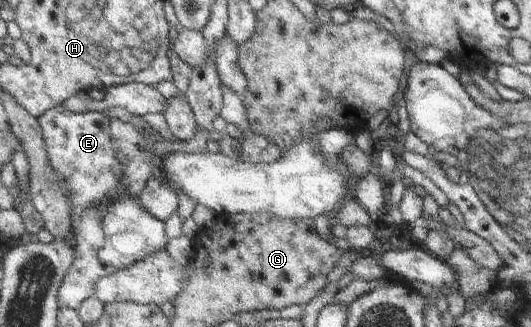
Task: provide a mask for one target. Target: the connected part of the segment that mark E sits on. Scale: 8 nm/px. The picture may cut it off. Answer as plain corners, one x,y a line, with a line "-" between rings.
62,106
47,110
45,114
39,116
47,144
49,162
53,166
53,170
57,174
61,174
61,178
65,178
65,184
71,192
71,202
73,202
71,218
74,226
76,255
71,270
67,272
63,284
59,288
60,308
69,306
73,310
78,309
87,298
94,296
94,286
101,278
111,276
119,270
125,270
125,268
133,266
135,262
149,258
155,252
167,250
169,240
171,240
165,233
165,222
157,220
155,216
149,214
139,204
138,196
127,196
123,190
119,190
121,178
126,171
124,164
121,164
117,158
118,150
113,146
109,121
110,118
106,112
73,113

